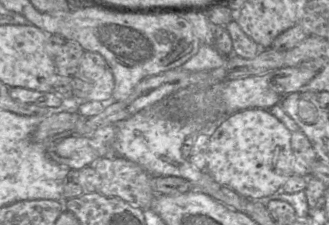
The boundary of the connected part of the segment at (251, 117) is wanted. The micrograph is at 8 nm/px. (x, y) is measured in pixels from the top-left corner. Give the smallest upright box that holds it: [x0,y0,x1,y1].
[206,109,293,203]

